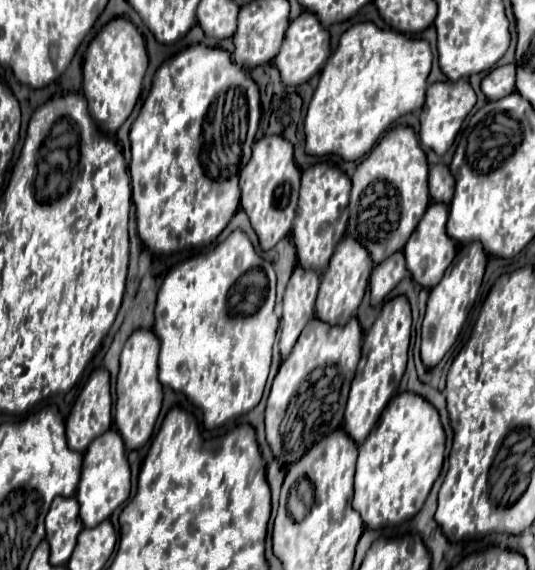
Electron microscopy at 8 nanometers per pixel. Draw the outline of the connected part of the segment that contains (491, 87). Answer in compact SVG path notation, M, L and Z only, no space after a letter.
M502 65L484 77L482 91L488 101L496 101L514 91L514 81L516 81L516 65Z

